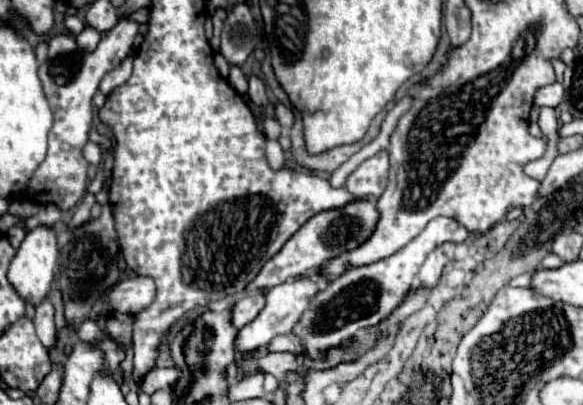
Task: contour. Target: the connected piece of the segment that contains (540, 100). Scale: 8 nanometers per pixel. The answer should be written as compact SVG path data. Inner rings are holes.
M551 83L545 87L539 87L535 93L535 105L537 107L557 107L563 99L563 85Z

